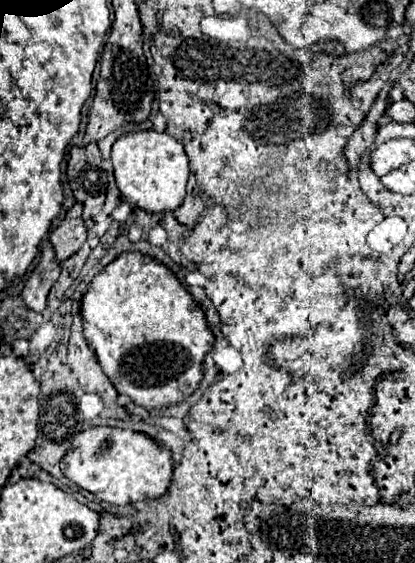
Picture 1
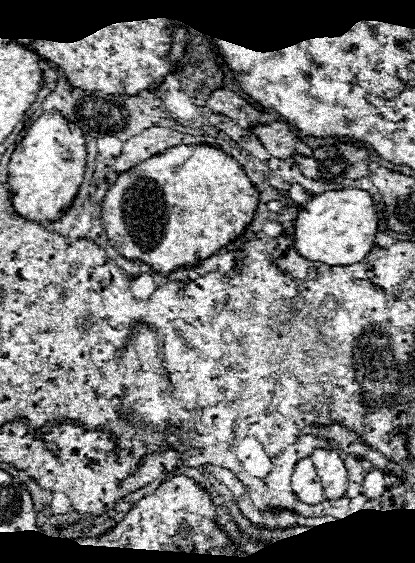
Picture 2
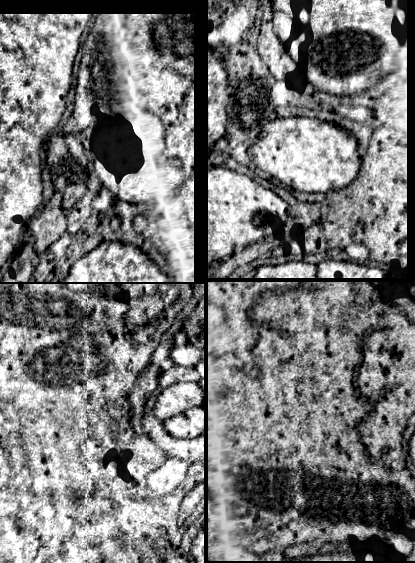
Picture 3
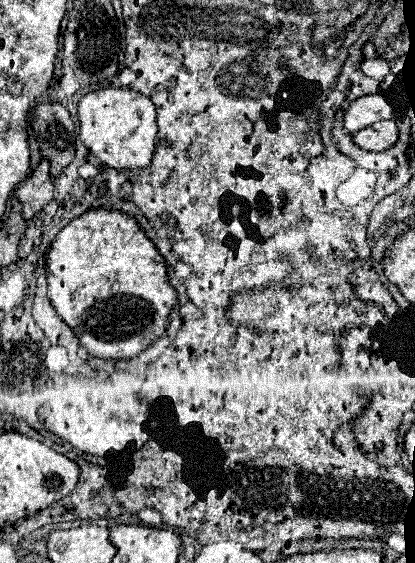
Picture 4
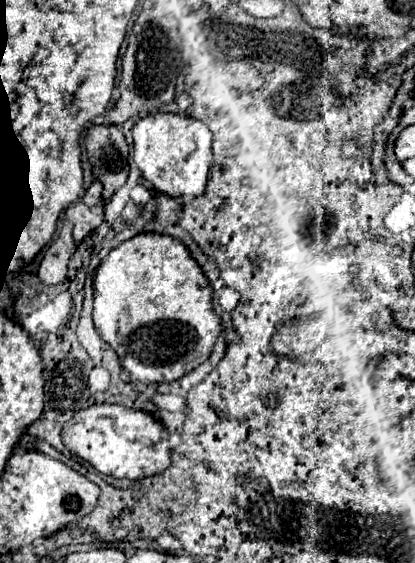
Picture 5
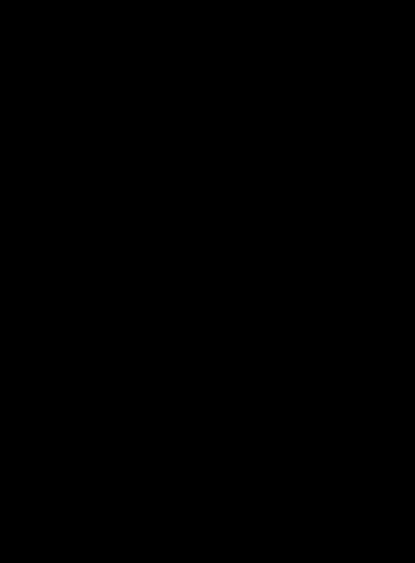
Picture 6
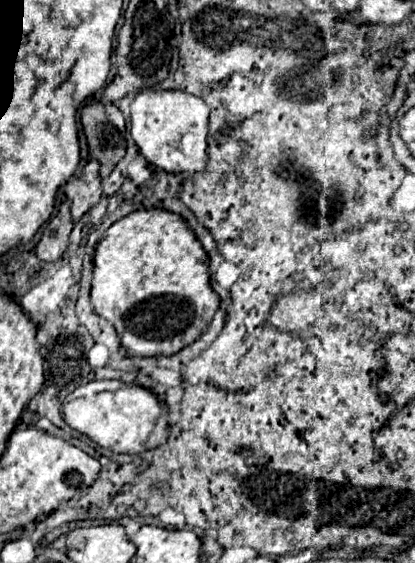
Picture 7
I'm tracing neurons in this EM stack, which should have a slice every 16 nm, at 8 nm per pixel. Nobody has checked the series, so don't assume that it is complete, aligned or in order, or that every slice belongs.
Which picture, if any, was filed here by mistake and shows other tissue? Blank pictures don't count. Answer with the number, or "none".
none

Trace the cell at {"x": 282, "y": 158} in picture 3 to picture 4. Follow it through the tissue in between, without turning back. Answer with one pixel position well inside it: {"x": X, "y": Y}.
{"x": 98, "y": 418}

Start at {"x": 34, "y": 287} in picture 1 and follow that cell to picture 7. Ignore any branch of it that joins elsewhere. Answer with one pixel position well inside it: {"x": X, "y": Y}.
{"x": 55, "y": 240}

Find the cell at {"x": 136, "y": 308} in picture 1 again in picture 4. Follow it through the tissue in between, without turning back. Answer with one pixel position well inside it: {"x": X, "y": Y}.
{"x": 106, "y": 279}

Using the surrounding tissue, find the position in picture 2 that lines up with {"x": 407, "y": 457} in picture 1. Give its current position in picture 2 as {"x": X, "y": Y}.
{"x": 29, "y": 457}

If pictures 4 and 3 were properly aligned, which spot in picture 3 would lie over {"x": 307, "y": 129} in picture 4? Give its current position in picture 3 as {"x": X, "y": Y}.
{"x": 119, "y": 417}

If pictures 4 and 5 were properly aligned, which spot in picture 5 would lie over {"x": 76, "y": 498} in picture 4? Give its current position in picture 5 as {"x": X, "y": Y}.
{"x": 95, "y": 520}

